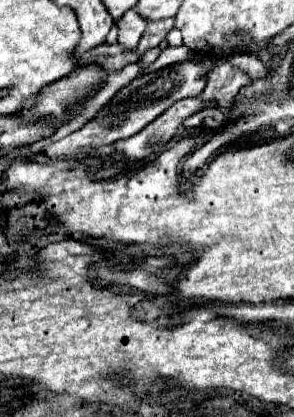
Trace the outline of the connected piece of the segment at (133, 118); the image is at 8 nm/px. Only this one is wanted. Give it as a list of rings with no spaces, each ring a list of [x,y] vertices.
[[[196,58],[178,62],[172,66],[166,66],[156,72],[142,74],[140,78],[132,80],[128,86],[124,86],[100,112],[94,120],[90,120],[84,128],[72,132],[70,136],[62,138],[48,145],[43,153],[48,158],[66,159],[82,153],[89,153],[94,148],[114,144],[118,140],[130,138],[136,132],[140,132],[146,124],[150,124],[154,118],[158,118],[162,112],[166,112],[174,102],[182,98],[194,98],[200,96],[206,86],[206,74],[208,70],[198,66]]]

